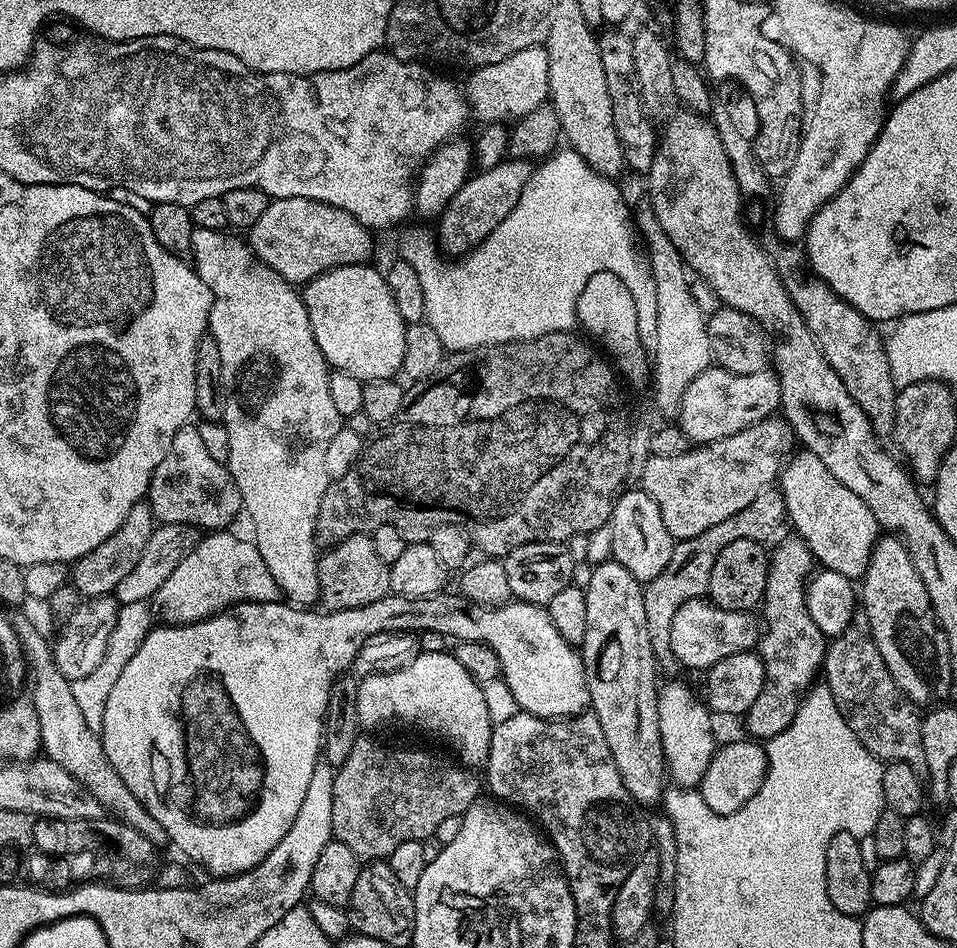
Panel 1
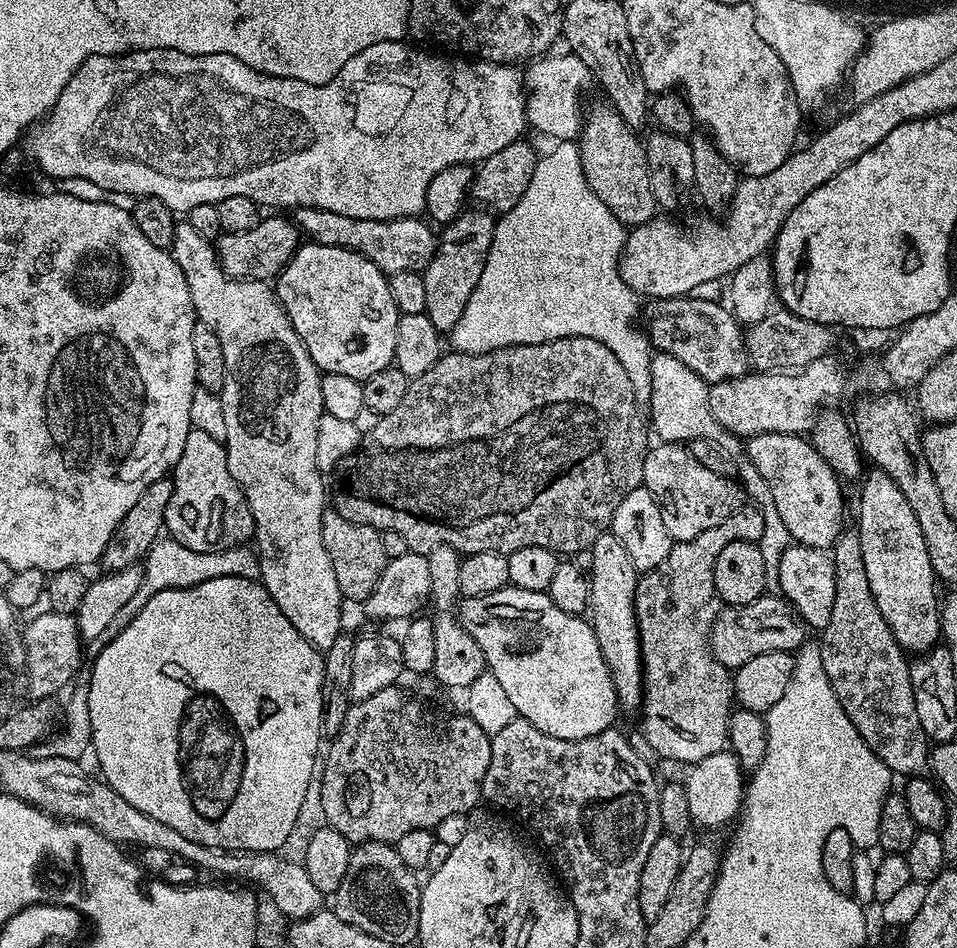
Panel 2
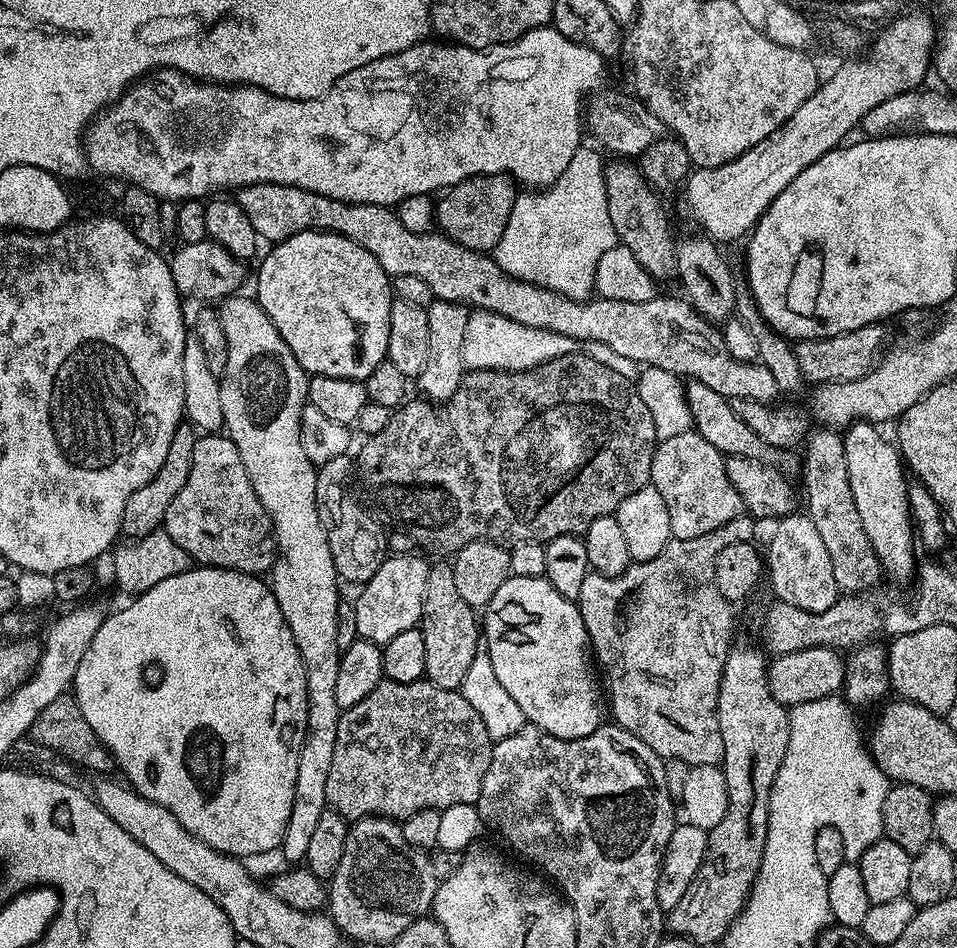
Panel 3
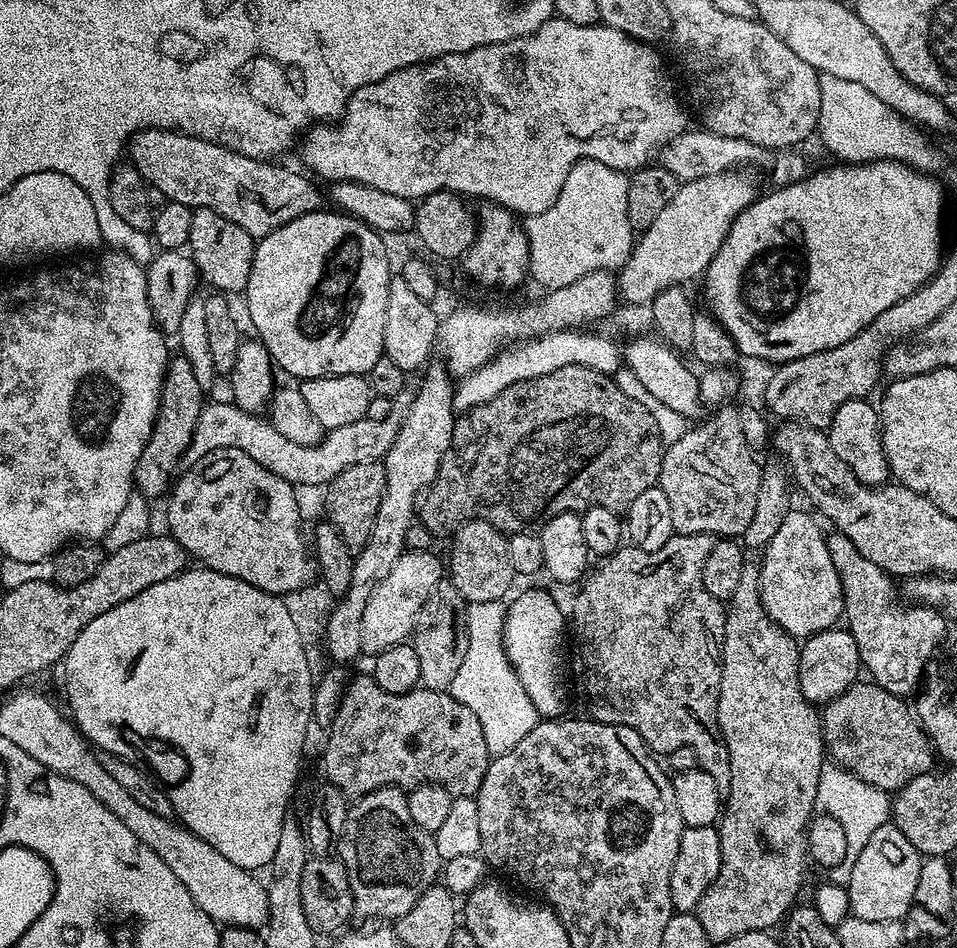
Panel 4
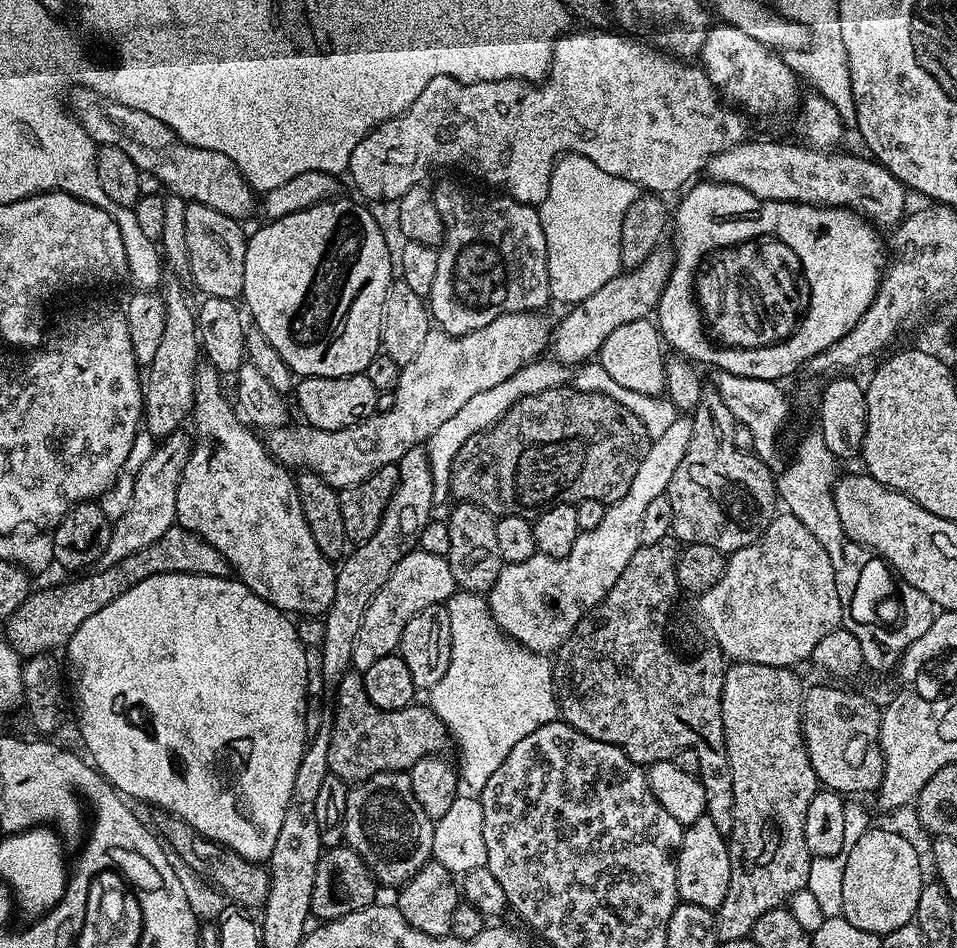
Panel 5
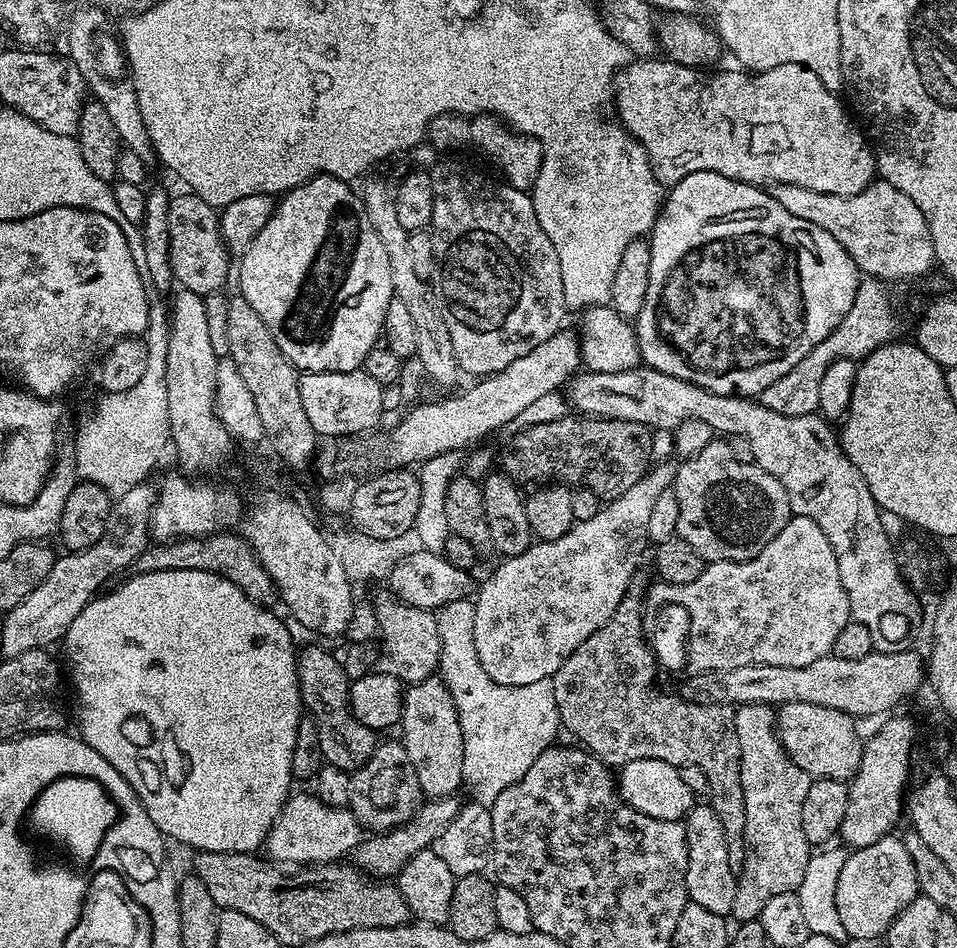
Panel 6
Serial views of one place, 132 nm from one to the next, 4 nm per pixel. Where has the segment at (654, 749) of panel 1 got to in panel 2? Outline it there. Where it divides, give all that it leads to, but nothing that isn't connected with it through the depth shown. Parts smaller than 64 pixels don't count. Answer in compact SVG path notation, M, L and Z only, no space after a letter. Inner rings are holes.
M612 531L602 533L592 543L594 566L590 573L590 623L598 638L598 646L602 650L602 658L610 670L610 678L614 682L616 698L621 709L641 707L644 699L644 659L640 656L640 626L636 621L636 582L638 573L634 562L630 562L630 553L618 542Z

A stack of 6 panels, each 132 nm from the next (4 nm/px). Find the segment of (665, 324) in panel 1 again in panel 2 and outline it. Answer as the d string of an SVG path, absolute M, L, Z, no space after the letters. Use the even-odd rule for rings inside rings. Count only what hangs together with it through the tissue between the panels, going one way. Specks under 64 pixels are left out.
M656 352L650 362L650 402L647 404L647 411L652 411L652 420L650 416L650 428L653 433L660 435L661 441L683 445L690 440L698 438L710 438L711 440L724 440L726 433L724 427L710 414L710 394L709 385L686 362L680 362L665 352Z

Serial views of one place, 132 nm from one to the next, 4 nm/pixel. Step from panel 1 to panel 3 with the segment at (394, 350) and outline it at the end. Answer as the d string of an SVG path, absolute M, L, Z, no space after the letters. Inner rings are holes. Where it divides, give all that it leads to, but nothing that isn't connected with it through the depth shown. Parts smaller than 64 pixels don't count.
M333 232L294 234L290 238L273 243L269 248L272 249L265 254L264 261L261 262L260 269L256 272L254 299L257 304L262 306L262 310L270 318L270 322L274 322L278 334L282 334L286 346L290 346L294 358L298 358L304 371L312 376L333 376L334 378L364 381L370 374L370 370L374 370L374 366L378 366L378 362L386 359L388 339L390 338L390 306L394 299L394 293L388 273L382 270L382 266L378 266L378 258L374 258L374 254L370 254L370 250L362 250L362 246L358 246L358 242L350 242L350 238L342 238Z

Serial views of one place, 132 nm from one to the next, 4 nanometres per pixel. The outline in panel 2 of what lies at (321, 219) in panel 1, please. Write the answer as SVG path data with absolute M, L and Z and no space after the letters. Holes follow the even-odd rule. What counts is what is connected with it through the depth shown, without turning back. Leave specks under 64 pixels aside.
M268 214L250 230L224 232L215 241L216 256L222 270L236 280L275 281L280 271L288 265L288 259L295 254L302 243L302 233L291 219L284 214Z

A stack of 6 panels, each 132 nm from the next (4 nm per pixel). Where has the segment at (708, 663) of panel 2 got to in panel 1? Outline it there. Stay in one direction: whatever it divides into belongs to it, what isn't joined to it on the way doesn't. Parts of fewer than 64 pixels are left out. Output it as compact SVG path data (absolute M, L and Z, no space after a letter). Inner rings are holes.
M770 487L762 494L758 494L758 498L754 498L754 502L746 506L746 510L738 510L738 514L726 518L726 522L718 522L718 526L710 526L710 530L702 530L702 534L694 538L673 543L670 562L666 562L666 570L662 570L658 578L644 584L648 633L652 652L657 661L673 659L670 650L670 626L674 622L674 614L678 614L678 610L686 602L708 596L710 570L714 570L714 561L718 559L718 554L722 554L722 550L730 546L730 542L739 540L758 542L765 546L775 545L785 531L783 528L786 528L787 515L782 494L775 487Z

